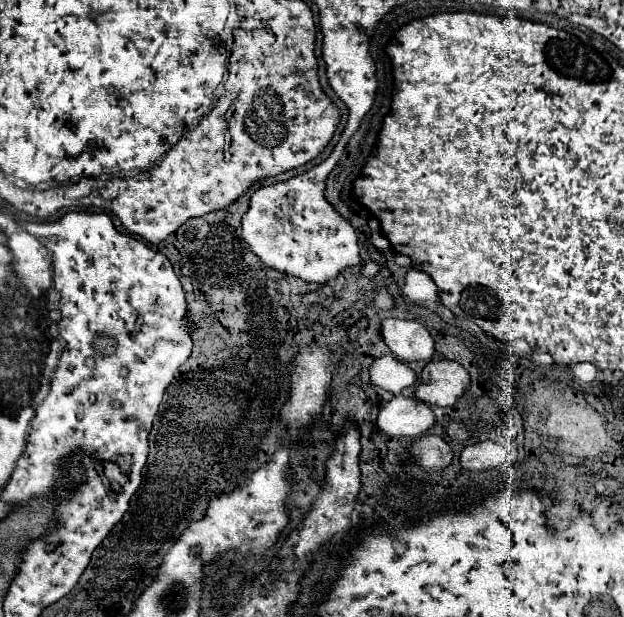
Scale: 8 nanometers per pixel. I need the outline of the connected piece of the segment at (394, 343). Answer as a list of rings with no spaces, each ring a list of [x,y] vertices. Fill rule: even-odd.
[[[385,319],[383,339],[401,361],[429,361],[433,357],[433,339],[417,321]]]

